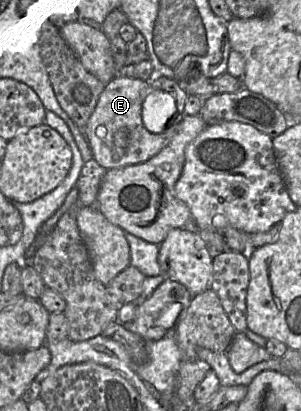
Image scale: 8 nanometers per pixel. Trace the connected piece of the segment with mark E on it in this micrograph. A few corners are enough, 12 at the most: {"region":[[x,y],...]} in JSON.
{"region":[[116,76],[84,134],[105,169],[151,159],[179,131],[145,127],[149,81]]}

